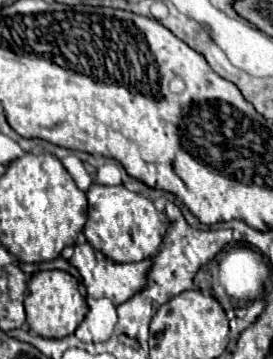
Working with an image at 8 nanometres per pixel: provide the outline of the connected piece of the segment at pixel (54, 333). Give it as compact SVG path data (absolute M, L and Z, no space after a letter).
M56 269L32 275L32 279L28 281L28 295L24 299L24 309L28 327L40 337L48 339L62 339L66 335L72 335L88 313L88 305L78 289L78 281L70 273Z

